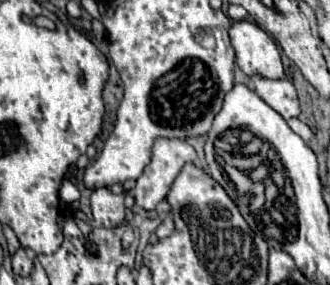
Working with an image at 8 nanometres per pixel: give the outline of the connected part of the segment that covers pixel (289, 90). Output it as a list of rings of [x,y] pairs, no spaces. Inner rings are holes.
[[[253,76],[255,92],[273,108],[277,110],[285,120],[299,116],[299,100],[295,86],[289,80],[265,80],[259,76]]]

